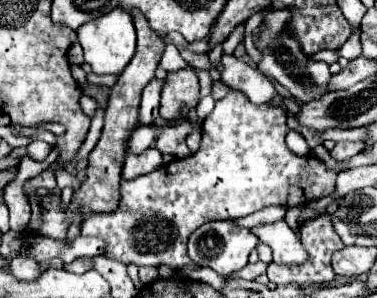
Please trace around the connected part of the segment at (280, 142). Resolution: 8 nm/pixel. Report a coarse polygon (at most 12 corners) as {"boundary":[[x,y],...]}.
{"boundary":[[229,92],[201,150],[121,182],[83,236],[123,264],[193,264],[209,220],[333,194],[283,108]]}

